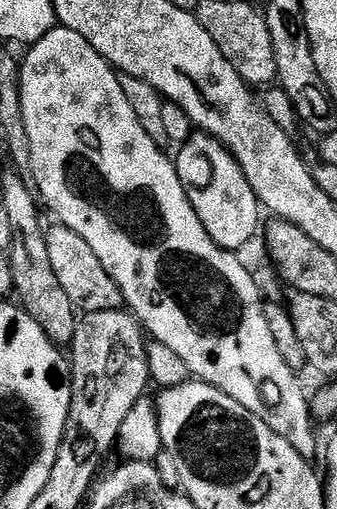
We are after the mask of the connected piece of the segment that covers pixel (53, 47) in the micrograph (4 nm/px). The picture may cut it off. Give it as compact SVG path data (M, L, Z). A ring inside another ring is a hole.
M56 27L47 31L41 39L28 46L27 52L29 54L20 62L22 117L31 147L33 169L31 181L44 208L46 210L49 208L57 216L56 220L60 224L75 231L75 235L79 235L79 239L83 239L83 243L87 243L87 247L95 251L99 263L107 267L107 275L115 279L119 291L125 296L125 305L140 321L142 329L153 341L163 343L163 347L171 347L171 351L175 351L175 355L179 355L179 359L187 363L190 374L196 380L215 386L219 391L231 395L235 403L243 403L243 407L247 407L251 415L259 415L259 419L263 419L263 423L267 423L267 427L275 431L275 435L283 435L283 439L287 439L287 443L291 443L291 447L295 447L299 455L310 459L316 458L317 433L313 430L314 418L311 416L310 398L307 393L305 397L304 391L301 390L301 381L297 378L300 376L291 367L287 367L287 363L283 363L283 355L279 355L279 347L275 347L275 338L271 336L265 318L266 302L261 301L261 289L257 286L256 279L249 274L248 267L237 258L240 256L236 252L219 247L215 239L207 235L207 227L199 223L199 215L195 215L195 207L191 207L191 199L187 199L187 191L183 191L183 183L177 174L176 164L171 160L170 154L168 157L164 153L166 150L157 145L155 139L147 135L147 131L143 131L143 123L139 123L131 103L127 103L127 95L123 95L122 78L117 70L106 63L103 55L99 55L99 51L95 51L95 47L91 47L91 43L83 39L83 35L70 29Z

